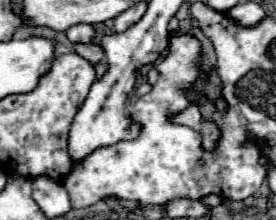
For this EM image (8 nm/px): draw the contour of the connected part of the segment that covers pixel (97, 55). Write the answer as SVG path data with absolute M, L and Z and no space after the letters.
M87 42L87 44L73 44L73 48L75 48L75 52L77 52L77 54L81 54L83 58L87 58L91 64L97 64L97 62L101 62L101 60L105 58L103 48L101 48L99 44L95 44L95 42Z

